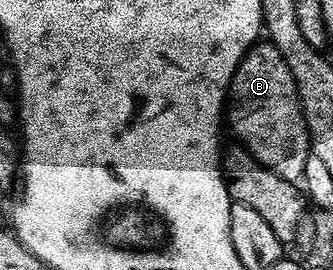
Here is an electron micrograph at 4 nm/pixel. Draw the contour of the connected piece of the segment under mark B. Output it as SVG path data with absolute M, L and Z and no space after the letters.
M270 41L253 43L240 64L236 66L234 77L228 86L226 96L226 123L232 126L245 151L249 151L266 169L278 173L286 181L296 183L304 175L310 163L310 140L308 126L304 120L304 110L300 108L300 95L296 91L296 82L290 73L290 65L286 65L286 57L278 53L278 49Z

